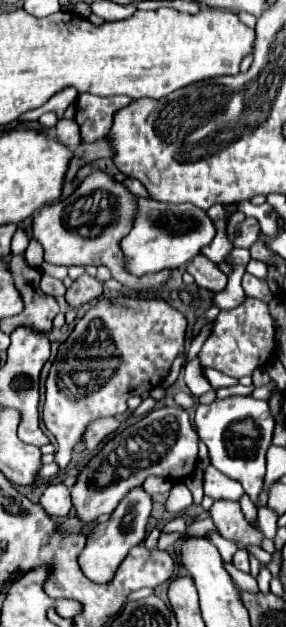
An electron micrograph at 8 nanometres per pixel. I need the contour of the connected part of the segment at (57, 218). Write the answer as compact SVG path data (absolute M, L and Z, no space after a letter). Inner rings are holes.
M102 170L91 173L84 179L84 182L74 190L74 196L52 202L50 206L44 206L42 210L38 210L38 214L32 216L32 238L38 240L44 248L44 260L50 264L60 264L60 266L86 266L86 264L104 264L110 268L112 276L126 284L128 288L136 288L136 290L146 290L150 286L160 286L170 278L170 270L162 270L158 274L150 274L150 276L142 276L142 278L134 278L132 274L128 274L124 270L124 262L122 262L122 252L118 248L118 242L122 240L122 236L126 236L130 232L132 226L132 194L122 186L122 182L117 182L113 175ZM106 192L106 200L110 202L108 208L108 216L102 224L94 226L92 224L92 204L96 202L96 198L102 198Z

